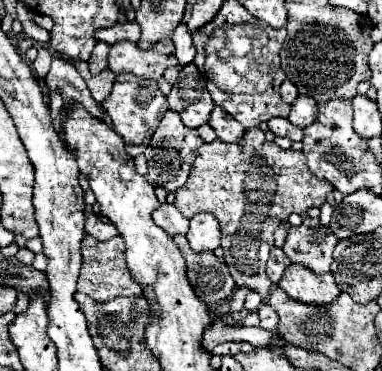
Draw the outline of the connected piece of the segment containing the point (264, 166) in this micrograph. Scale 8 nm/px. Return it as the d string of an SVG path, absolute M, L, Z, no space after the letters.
M250 128L244 132L242 140L234 144L226 144L218 138L214 142L202 144L198 148L198 156L186 184L176 192L174 204L186 218L192 218L198 212L210 212L220 220L222 250L236 286L248 286L262 298L266 298L272 286L266 276L266 260L270 248L274 246L274 230L282 220L288 220L292 212L306 214L308 208L320 208L326 202L326 196L332 192L334 186L330 186L326 180L318 180L314 174L308 172L306 156L300 150L282 150L278 144L268 142L260 128Z

